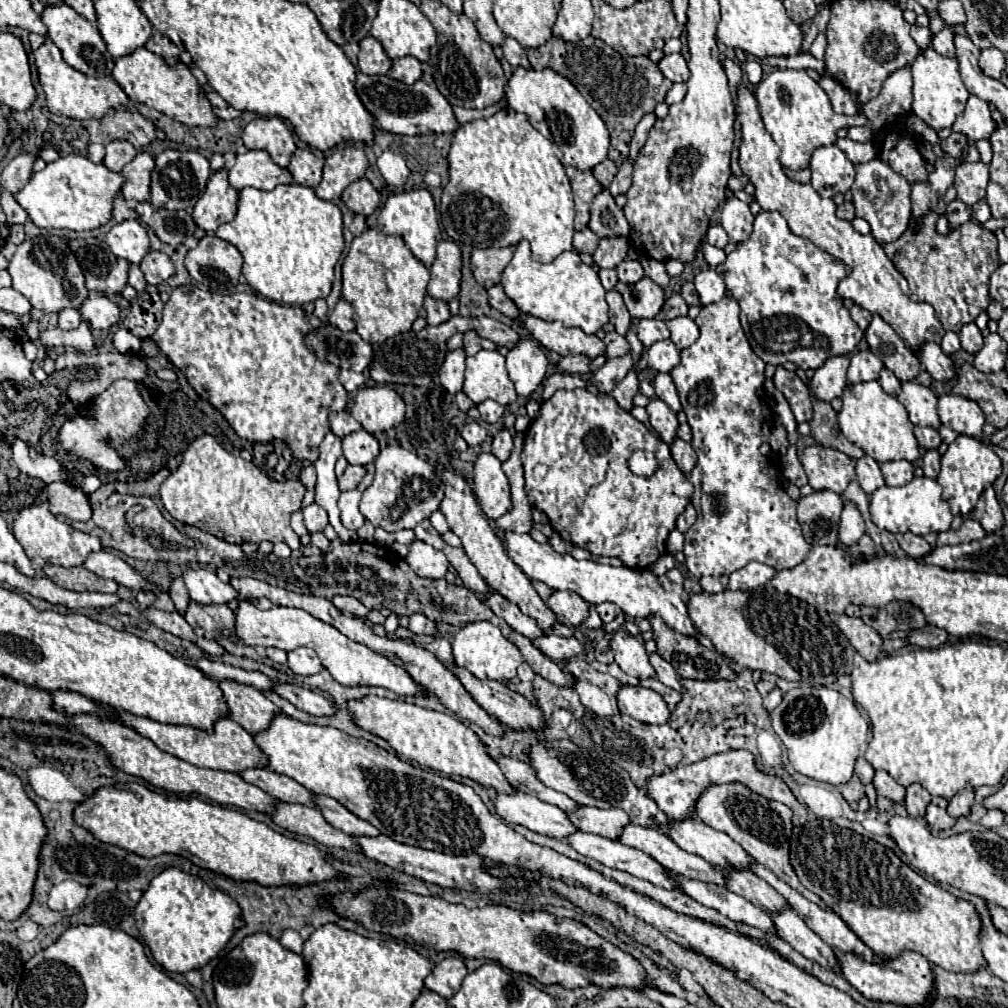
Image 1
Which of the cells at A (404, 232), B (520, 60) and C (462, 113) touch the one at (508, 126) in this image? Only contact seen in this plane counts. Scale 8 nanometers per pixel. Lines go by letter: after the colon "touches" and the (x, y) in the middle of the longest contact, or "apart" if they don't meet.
A: touches (438, 219)
B: apart
C: touches (483, 118)

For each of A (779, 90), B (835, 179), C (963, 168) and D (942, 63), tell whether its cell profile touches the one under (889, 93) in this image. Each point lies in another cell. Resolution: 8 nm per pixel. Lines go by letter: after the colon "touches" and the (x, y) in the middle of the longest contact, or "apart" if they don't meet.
A: touches (864, 116)
B: apart
C: apart
D: touches (911, 88)

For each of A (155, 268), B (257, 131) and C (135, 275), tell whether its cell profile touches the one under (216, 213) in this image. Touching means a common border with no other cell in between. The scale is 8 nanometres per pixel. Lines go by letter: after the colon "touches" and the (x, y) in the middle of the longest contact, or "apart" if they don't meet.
A: apart
B: apart
C: apart

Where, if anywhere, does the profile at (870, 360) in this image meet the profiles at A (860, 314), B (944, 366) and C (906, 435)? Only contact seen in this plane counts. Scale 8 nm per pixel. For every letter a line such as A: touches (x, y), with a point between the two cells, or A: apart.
A: apart
B: apart
C: touches (861, 382)

